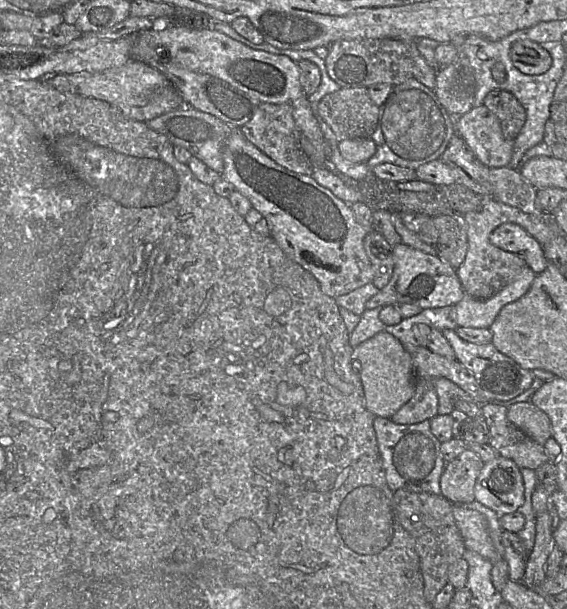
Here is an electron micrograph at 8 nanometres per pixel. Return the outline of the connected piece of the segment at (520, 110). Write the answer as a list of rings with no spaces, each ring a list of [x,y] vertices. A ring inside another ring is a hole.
[[[494,89],[486,95],[483,105],[499,120],[503,136],[515,139],[526,121],[526,110],[518,99],[509,91]]]

